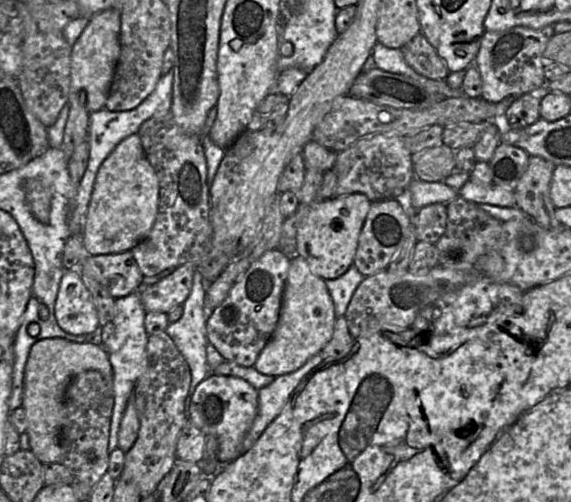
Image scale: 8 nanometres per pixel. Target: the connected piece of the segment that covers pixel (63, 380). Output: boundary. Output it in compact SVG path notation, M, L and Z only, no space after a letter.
M55 337L38 340L30 350L24 372L22 407L28 421L26 433L30 450L42 464L62 464L60 431L65 418L65 392L71 380L87 370L97 370L113 377L113 369L103 346Z

